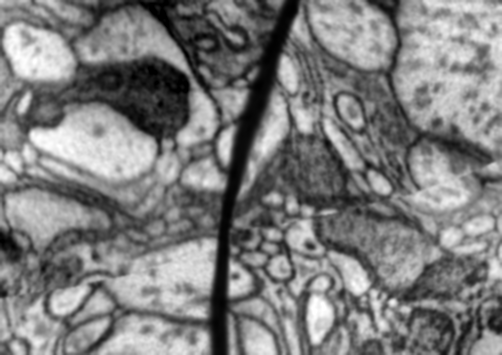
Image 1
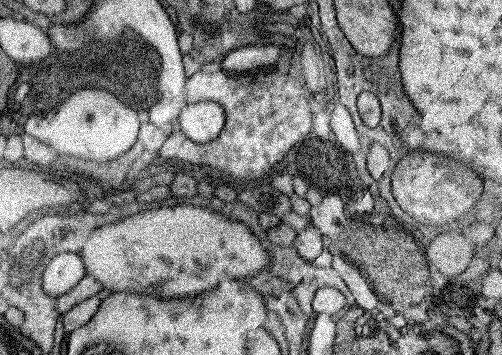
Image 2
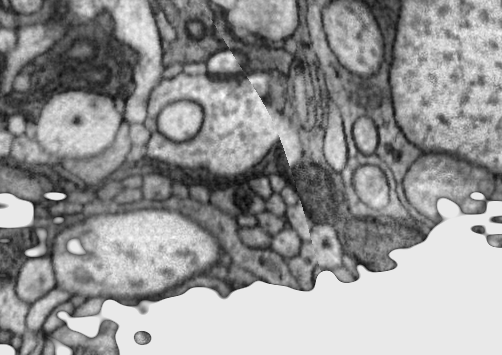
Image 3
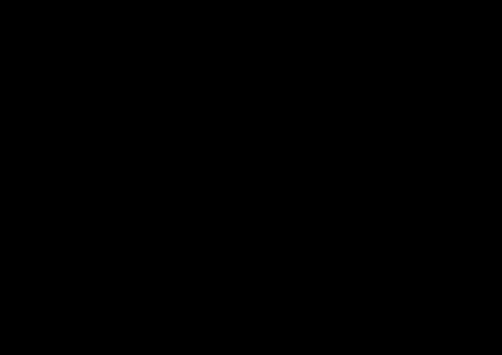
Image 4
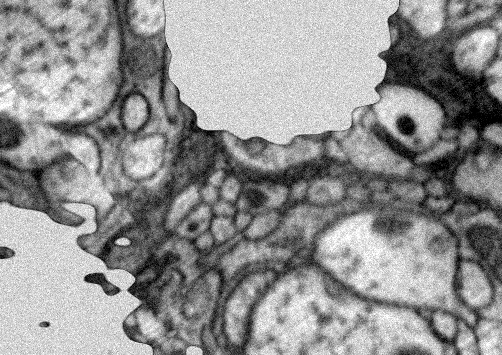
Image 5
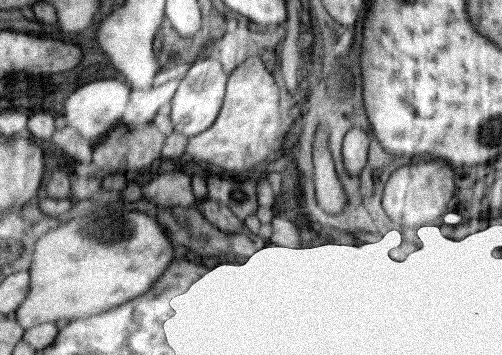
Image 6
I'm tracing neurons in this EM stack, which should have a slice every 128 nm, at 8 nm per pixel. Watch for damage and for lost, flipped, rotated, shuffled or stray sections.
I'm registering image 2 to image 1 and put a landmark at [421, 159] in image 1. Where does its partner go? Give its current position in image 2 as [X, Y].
[411, 172]

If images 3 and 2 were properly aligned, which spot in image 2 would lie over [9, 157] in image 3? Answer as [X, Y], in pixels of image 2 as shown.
[27, 157]

